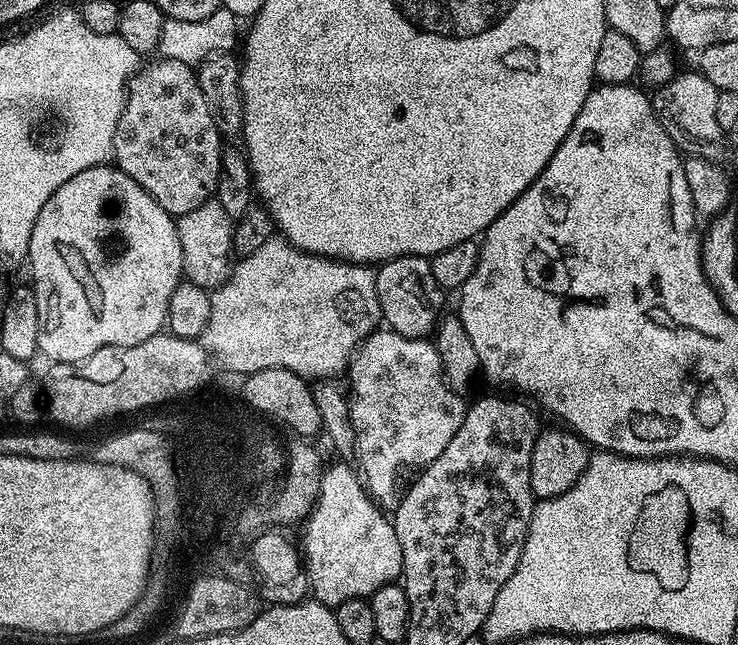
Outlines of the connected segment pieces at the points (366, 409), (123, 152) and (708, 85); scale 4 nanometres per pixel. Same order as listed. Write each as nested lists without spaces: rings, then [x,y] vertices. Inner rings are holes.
[[[377,330],[371,332],[369,336],[358,345],[355,352],[352,353],[352,358],[348,362],[346,369],[346,377],[348,376],[348,384],[352,387],[352,396],[348,400],[349,417],[352,420],[353,434],[355,436],[354,460],[358,465],[359,475],[366,483],[367,491],[376,501],[377,505],[383,506],[385,509],[395,509],[401,495],[402,488],[399,488],[396,483],[400,480],[400,471],[403,468],[416,468],[415,470],[423,469],[425,466],[432,463],[434,458],[438,458],[438,454],[442,454],[442,450],[446,450],[446,446],[450,442],[450,438],[454,438],[454,434],[458,434],[458,426],[462,426],[466,404],[461,393],[455,392],[444,379],[444,367],[440,365],[440,356],[436,353],[436,345],[431,339],[421,338],[415,340],[409,336],[403,336],[391,330]]]
[[[156,58],[156,61],[154,61],[153,64],[147,64],[148,63],[145,63],[128,82],[126,95],[124,97],[124,109],[118,118],[118,126],[114,130],[114,142],[112,143],[114,164],[121,172],[126,173],[130,178],[134,178],[134,182],[138,182],[138,186],[142,186],[142,190],[146,190],[152,195],[158,202],[158,206],[162,206],[166,209],[173,218],[179,218],[186,214],[190,214],[190,210],[194,210],[198,206],[205,204],[213,193],[215,193],[216,183],[220,181],[222,137],[220,132],[214,126],[214,118],[210,114],[210,110],[206,106],[206,98],[198,86],[198,78],[196,77],[193,65],[183,64],[181,60],[165,60],[163,58]]]
[[[680,70],[672,80],[655,89],[650,99],[660,125],[666,130],[666,134],[670,134],[677,148],[692,150],[695,149],[692,148],[695,144],[712,144],[722,136],[716,113],[719,93],[720,89],[714,86],[714,82],[710,82],[710,78],[706,78],[699,70]]]

